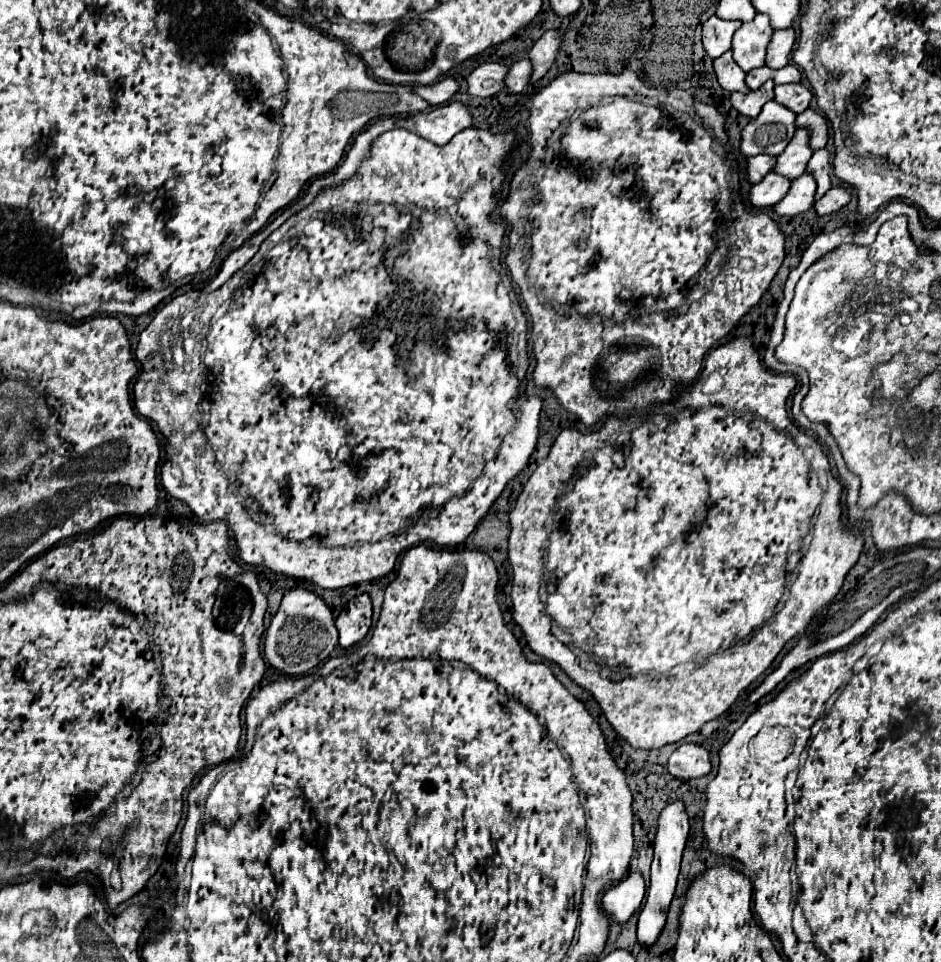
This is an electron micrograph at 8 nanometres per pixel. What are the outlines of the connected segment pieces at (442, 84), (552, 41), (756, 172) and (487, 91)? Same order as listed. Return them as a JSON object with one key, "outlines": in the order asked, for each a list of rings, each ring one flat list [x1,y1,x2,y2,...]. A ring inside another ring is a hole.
{"outlines":[[[454,78,440,80,432,86,414,86,412,88,412,92,418,94,424,102,428,102,428,106,438,106,438,104,448,102,456,90,458,90,458,84]],[[548,30,548,32,532,46,532,50,528,52,528,60,532,62,530,84,536,84,536,82,548,72,548,68,552,66,556,54,558,54,560,40,562,40,562,34,554,32,554,30]],[[758,154,746,160,746,180,750,184,760,182,770,170,772,170,772,158,776,156,768,156,768,154]],[[496,62,480,64,466,78,468,94,478,96,478,98,490,98,490,96,498,94,504,86,506,72,508,72,508,66,504,66,504,64,496,64]]]}

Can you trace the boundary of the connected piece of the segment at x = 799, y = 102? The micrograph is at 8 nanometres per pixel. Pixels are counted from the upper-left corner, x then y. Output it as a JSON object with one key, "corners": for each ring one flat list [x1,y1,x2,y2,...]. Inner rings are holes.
{"corners":[[788,84,788,86,776,86,774,88,774,100,786,108,790,108,794,114,800,114,808,108,812,100,812,92,804,88,802,84]]}

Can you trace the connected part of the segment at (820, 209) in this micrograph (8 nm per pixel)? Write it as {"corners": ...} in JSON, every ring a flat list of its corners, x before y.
{"corners":[[830,188,816,204,816,216,828,216,836,210,840,210,844,204,850,202,850,190,848,188]]}

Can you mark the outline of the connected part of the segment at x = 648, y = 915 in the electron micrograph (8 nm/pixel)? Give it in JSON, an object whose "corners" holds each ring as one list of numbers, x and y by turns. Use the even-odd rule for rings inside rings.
{"corners":[[676,800,676,802,668,804,660,812,660,818,658,818,658,832,656,832,656,840,654,840,654,860,652,860,648,896,646,896,646,904,642,906,640,916,638,916,638,940,646,946,652,946,664,928,666,912,668,912,670,900,674,898,674,890,676,890,676,880,678,880,678,872,680,872,680,860,682,860,682,852,686,846,686,838,688,838,688,814,686,814,684,802]]}

